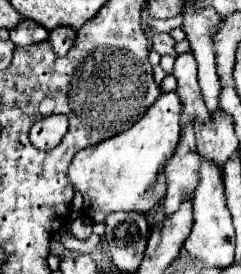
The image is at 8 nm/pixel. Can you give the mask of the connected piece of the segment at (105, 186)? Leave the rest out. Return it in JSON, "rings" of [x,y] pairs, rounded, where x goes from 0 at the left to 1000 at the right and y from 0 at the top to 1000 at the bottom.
{"rings":[[[672,339],[606,420],[531,478],[324,551],[290,595],[282,653],[349,719],[349,785],[423,814],[473,770],[606,777],[689,704],[680,602],[722,566],[747,500],[755,376],[730,339]]]}

